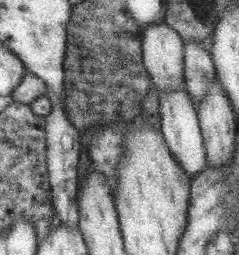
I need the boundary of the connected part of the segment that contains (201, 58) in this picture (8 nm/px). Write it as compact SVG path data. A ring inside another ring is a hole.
M195 41L185 42L184 78L185 88L195 106L207 94L206 90L216 76L210 50Z

